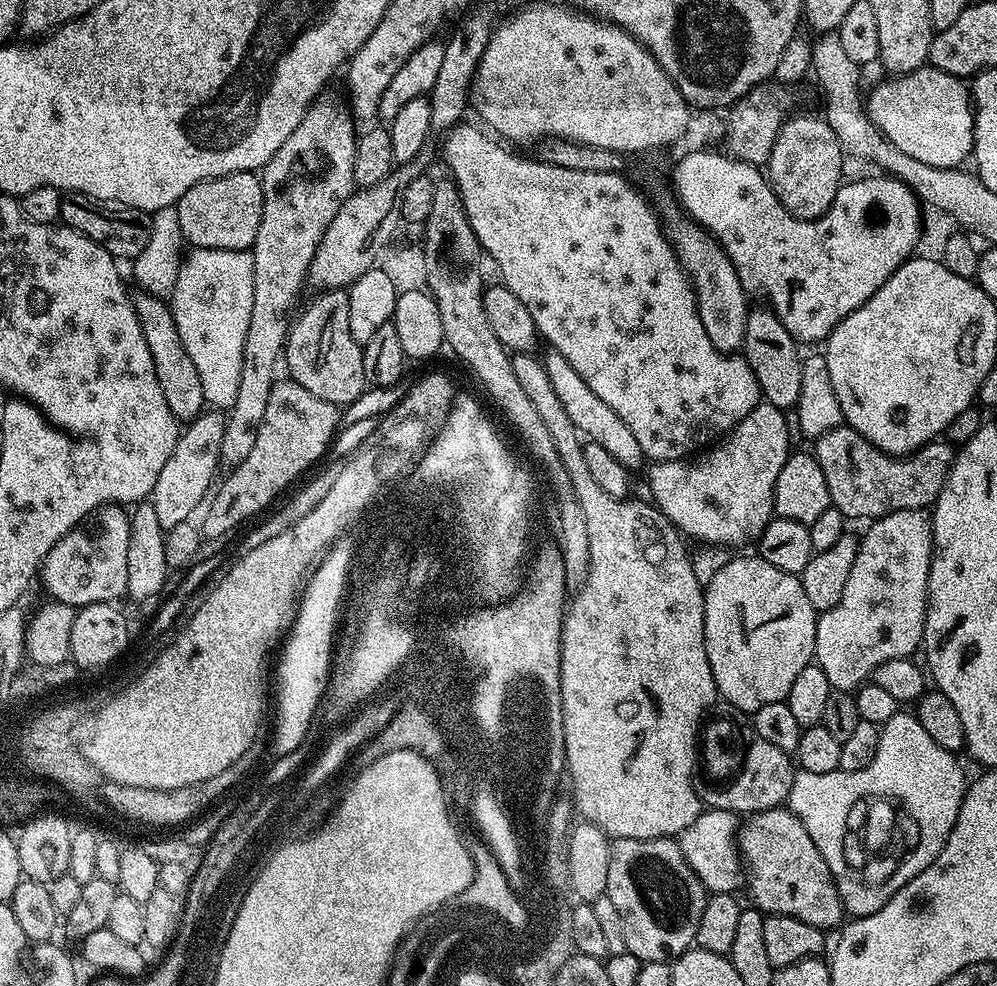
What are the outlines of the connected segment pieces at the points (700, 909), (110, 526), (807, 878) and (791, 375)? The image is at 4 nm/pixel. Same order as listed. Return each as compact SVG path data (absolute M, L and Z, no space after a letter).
M667 836L653 840L622 838L613 839L611 846L606 895L622 917L627 952L636 955L641 962L675 960L695 945L698 922L702 922L710 895L708 889L686 862L675 839Z
M105 506L99 509L98 517L100 516L100 525L97 526L96 532L80 532L84 530L73 530L67 532L62 539L60 539L57 544L50 550L50 554L46 554L43 564L40 565L40 570L38 573L39 579L42 581L44 579L44 584L48 587L48 596L53 600L61 600L67 604L73 606L83 606L85 604L111 604L113 602L119 601L119 596L122 597L127 593L128 590L128 579L126 578L126 549L130 546L130 526L132 521L130 519L129 513L125 511L123 507L120 506Z
M787 807L749 815L738 843L746 869L746 889L752 895L751 903L761 912L798 918L821 930L839 929L845 923L846 913L837 879L830 866L826 866L822 854L818 854L814 838L806 834L806 826L802 826Z
M753 307L749 311L742 356L748 361L754 377L758 380L761 397L775 408L792 410L799 402L799 390L802 385L802 353L796 349L799 348L798 341L788 333L786 326L782 326L771 307L763 307Z

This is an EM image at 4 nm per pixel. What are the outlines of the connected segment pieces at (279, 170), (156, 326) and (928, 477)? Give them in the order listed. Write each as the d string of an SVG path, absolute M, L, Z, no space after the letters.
M327 96L317 98L308 107L302 122L298 122L294 134L290 134L290 138L286 138L286 142L278 146L278 154L274 154L274 158L270 158L270 162L262 169L264 181L262 222L258 226L256 240L250 249L254 258L254 306L250 306L250 326L246 326L246 342L242 346L242 382L238 386L238 398L234 398L234 406L227 413L224 422L220 451L221 461L228 466L242 463L246 454L254 450L254 438L258 438L258 430L262 426L262 414L266 414L266 402L270 402L270 390L278 379L276 363L278 365L281 363L284 346L288 342L290 321L294 316L292 307L300 296L300 287L305 287L308 267L311 266L314 254L322 242L322 234L326 234L330 222L334 222L334 214L338 214L342 202L350 199L356 188L354 154L358 139L358 124L349 105L343 99L340 101Z
M147 294L137 295L135 301L142 334L146 334L146 346L150 346L150 358L154 358L154 370L166 394L166 406L170 406L177 421L193 420L206 408L202 382L198 379L198 370L194 370L194 362L190 362L190 354L186 354L186 346L182 346L182 338L178 338L171 307L161 297Z
M839 426L823 433L814 440L814 446L818 466L822 466L822 474L826 474L826 486L830 490L832 507L842 510L842 514L849 521L856 520L859 516L885 516L898 510L931 509L950 474L957 453L957 449L948 440L937 438L911 456L891 456L875 448L869 440L862 438L862 434L847 426Z

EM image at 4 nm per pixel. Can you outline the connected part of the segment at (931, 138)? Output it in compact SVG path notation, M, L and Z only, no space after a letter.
M925 66L905 76L884 79L888 80L882 81L869 96L867 93L866 109L874 127L890 143L898 146L902 154L910 154L918 158L918 162L926 162L926 166L939 168L961 167L965 163L963 160L973 155L976 118L969 85L961 77L951 76L937 68Z

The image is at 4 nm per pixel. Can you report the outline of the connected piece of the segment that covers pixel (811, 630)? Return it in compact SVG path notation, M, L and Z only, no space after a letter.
M758 554L733 555L710 578L704 588L704 641L706 658L710 658L710 670L714 674L717 693L733 704L736 712L753 713L770 702L787 701L794 678L802 674L806 665L813 663L816 650L816 617L806 590L795 572L778 570L770 566Z

